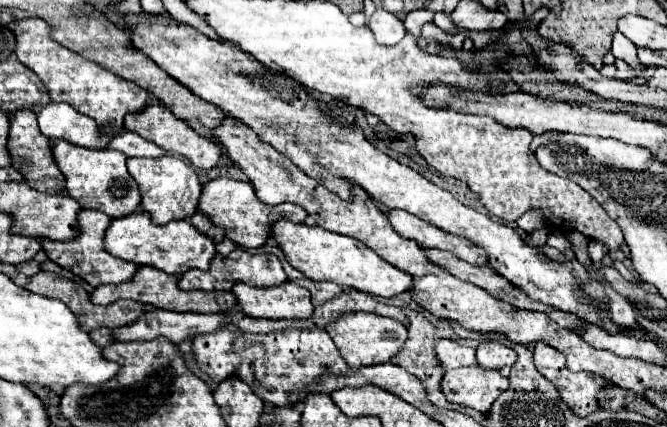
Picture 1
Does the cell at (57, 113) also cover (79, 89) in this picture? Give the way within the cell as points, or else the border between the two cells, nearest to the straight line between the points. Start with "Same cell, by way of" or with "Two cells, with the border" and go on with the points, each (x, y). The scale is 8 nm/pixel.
Two cells, with the border (51, 102), (67, 103), (77, 112), (92, 118), (102, 133), (114, 137)

